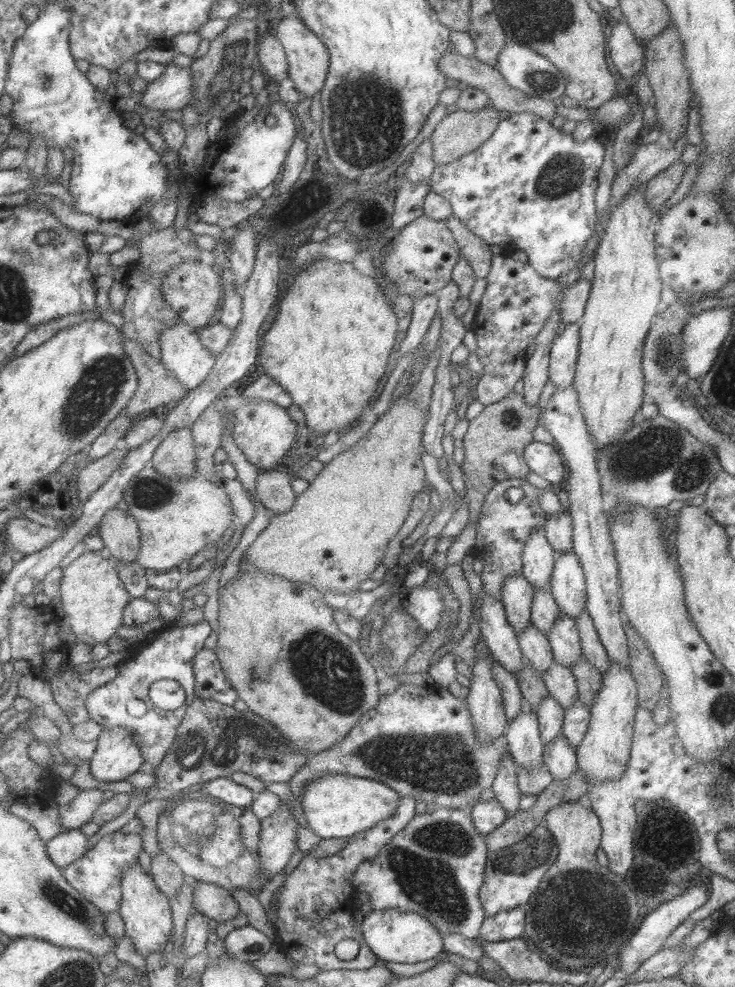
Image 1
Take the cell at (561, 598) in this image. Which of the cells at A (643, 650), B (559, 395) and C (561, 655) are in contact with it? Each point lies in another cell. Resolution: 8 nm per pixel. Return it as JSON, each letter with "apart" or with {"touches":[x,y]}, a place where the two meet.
{"A":"apart","B":{"touches":[582,574]},"C":{"touches":[568,615]}}

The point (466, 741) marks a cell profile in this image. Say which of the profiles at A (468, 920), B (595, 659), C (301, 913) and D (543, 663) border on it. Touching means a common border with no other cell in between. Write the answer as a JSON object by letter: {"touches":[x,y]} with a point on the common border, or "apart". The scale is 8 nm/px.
{"A":{"touches":[454,808]},"B":"apart","C":{"touches":[410,798]},"D":"apart"}

